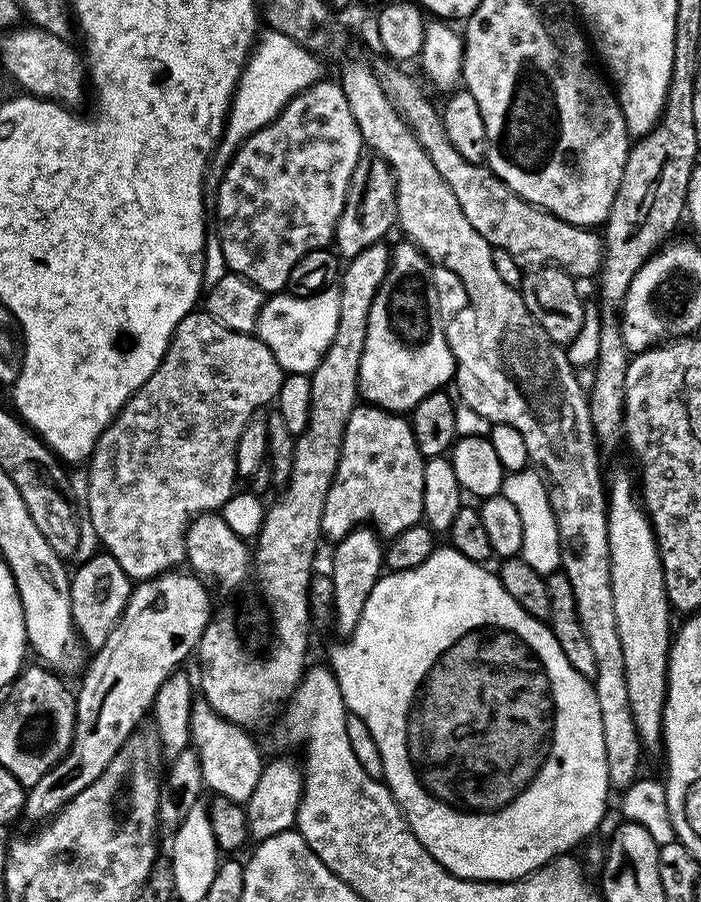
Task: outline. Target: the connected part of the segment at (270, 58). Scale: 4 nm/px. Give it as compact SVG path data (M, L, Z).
M265 31L257 39L252 55L244 64L240 81L236 83L236 92L232 96L232 105L228 111L228 121L224 123L224 134L214 153L215 163L223 166L232 159L241 142L250 134L262 130L294 97L311 84L322 79L320 72L321 57L317 53L306 50L294 42L294 38L286 38L281 32Z

